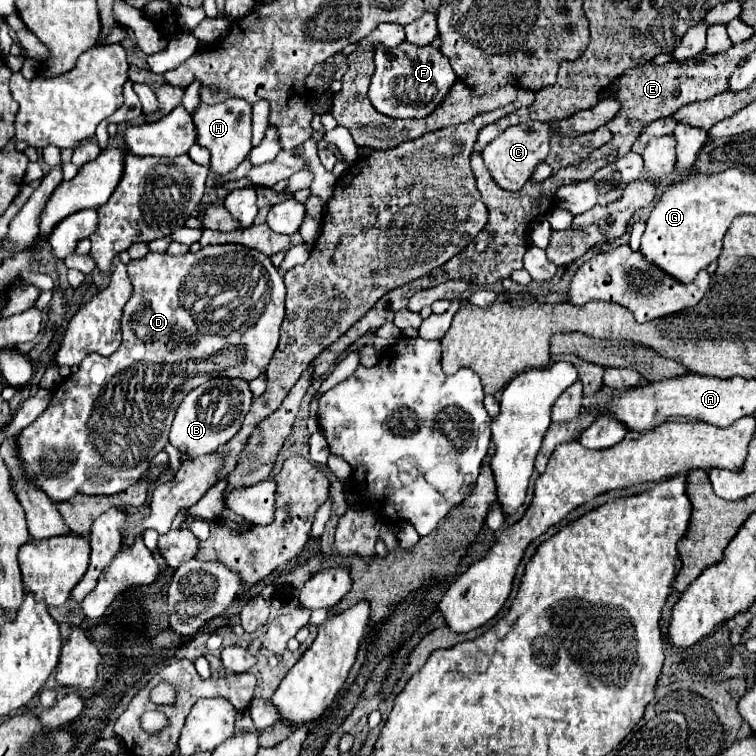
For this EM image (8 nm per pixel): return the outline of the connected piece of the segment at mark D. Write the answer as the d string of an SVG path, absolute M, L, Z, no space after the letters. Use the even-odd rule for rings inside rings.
M226 243L226 245L206 245L196 253L186 253L186 255L176 255L176 257L168 255L168 253L148 253L142 259L128 263L128 277L132 283L132 297L128 299L128 303L124 305L124 311L122 311L122 335L124 335L122 347L116 353L112 353L110 357L102 357L96 353L86 355L86 359L78 367L78 371L68 375L56 387L46 411L18 435L18 451L20 451L20 457L26 461L28 475L36 477L38 487L54 501L66 501L76 493L116 495L116 493L122 493L124 489L128 489L132 483L140 481L148 473L154 455L164 451L164 447L170 443L168 431L174 421L174 413L190 389L210 381L212 377L240 377L240 379L252 381L252 379L264 375L270 359L272 359L272 353L278 347L280 325L284 319L286 287L284 287L284 279L282 279L280 271L272 265L270 257L260 251L248 249L244 245ZM224 281L246 281L246 285L242 285L242 289L240 289L240 285L226 285Z

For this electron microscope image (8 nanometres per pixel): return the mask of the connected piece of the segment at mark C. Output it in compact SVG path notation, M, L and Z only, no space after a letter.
M526 121L526 123L520 123L516 127L508 127L506 131L502 131L502 135L498 135L482 151L486 169L490 171L490 175L494 177L494 181L502 189L506 189L506 191L518 191L530 179L534 167L546 159L546 155L548 155L548 141L550 141L548 123Z

